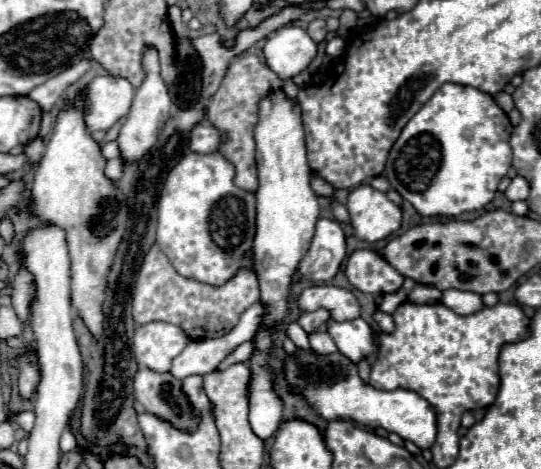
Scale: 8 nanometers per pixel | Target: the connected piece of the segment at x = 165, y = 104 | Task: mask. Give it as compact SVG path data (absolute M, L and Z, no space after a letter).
M152 46L144 48L142 70L144 70L144 80L136 90L132 110L130 110L130 114L126 118L126 124L122 126L120 136L118 136L118 146L120 146L124 162L140 160L154 146L156 138L160 136L166 120L170 118L170 114L174 110L174 104L172 104L170 94L168 94L168 84L160 76L160 60L158 60L158 50L156 48L152 48Z

